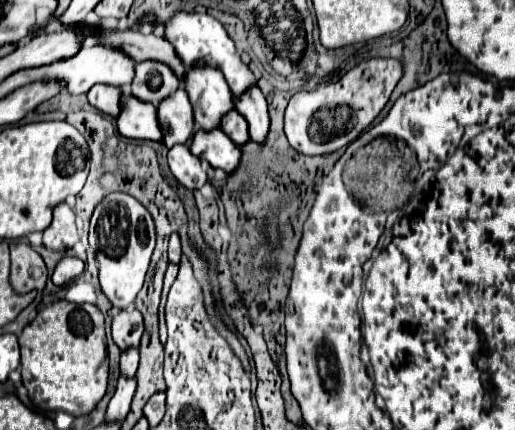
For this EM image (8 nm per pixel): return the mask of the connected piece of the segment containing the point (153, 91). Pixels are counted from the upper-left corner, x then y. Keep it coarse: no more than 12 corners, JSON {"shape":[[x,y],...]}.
{"shape":[[156,61],[136,65],[130,93],[146,103],[170,97],[180,79]]}

